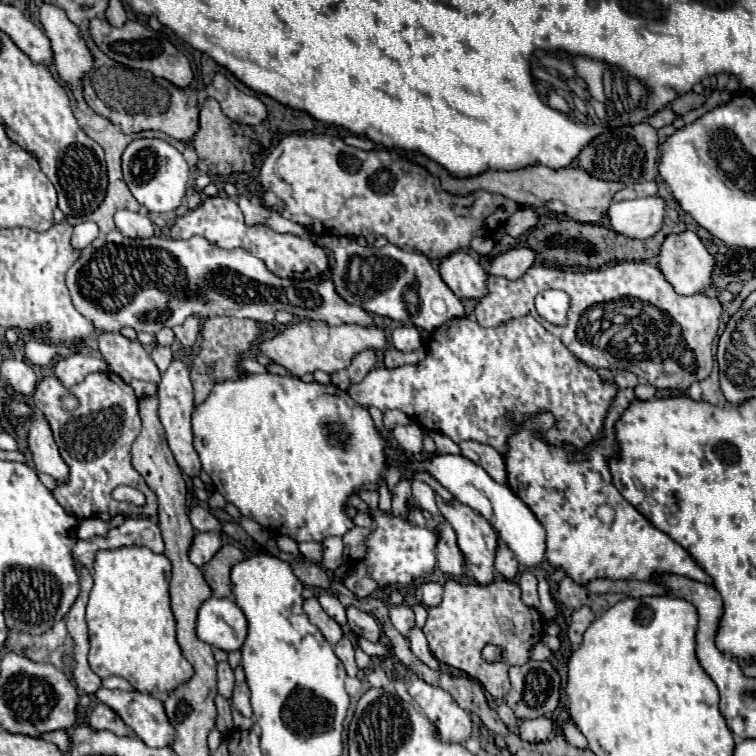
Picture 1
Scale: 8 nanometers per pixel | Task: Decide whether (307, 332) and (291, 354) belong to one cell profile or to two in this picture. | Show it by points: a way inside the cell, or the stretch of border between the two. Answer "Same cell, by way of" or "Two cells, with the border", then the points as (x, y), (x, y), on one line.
Same cell, by way of (297, 342)

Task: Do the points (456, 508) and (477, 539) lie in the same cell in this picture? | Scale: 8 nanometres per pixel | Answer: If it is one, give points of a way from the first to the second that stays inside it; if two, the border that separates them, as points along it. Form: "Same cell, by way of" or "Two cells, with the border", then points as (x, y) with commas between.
Same cell, by way of (462, 524)

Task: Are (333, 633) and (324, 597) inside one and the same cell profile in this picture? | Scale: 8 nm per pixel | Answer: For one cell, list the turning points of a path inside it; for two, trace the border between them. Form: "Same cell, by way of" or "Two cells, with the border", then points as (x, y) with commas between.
Two cells, with the border (316, 597), (322, 609), (344, 628)

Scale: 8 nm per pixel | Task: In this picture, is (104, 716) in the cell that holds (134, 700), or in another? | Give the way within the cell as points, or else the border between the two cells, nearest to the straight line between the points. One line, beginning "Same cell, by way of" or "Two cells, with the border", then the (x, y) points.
Two cells, with the border (94, 701), (105, 703), (108, 707), (111, 707), (122, 718), (122, 721), (134, 730), (135, 736)

